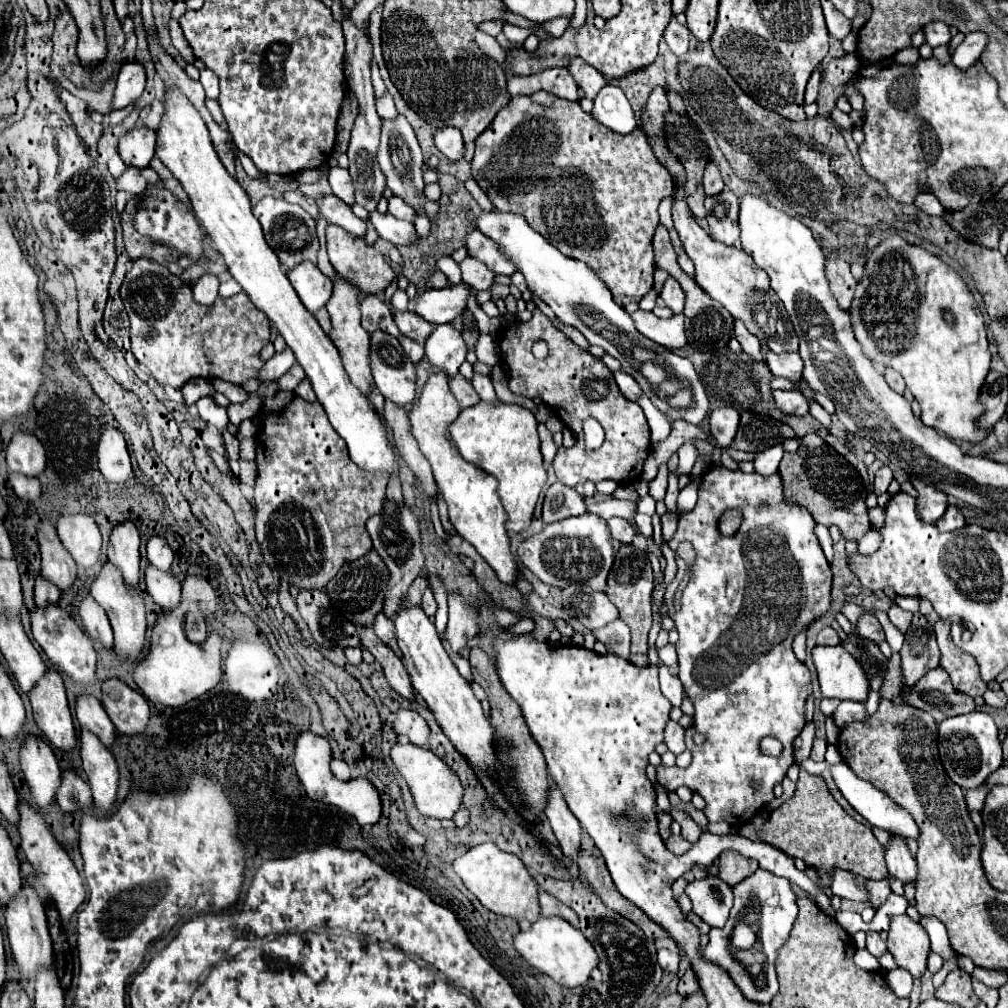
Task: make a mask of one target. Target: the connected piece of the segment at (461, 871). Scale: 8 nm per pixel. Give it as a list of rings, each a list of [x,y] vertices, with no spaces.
[[[481,843],[469,849],[463,857],[455,859],[453,863],[455,873],[463,879],[465,887],[481,901],[483,907],[497,915],[507,915],[517,921],[527,919],[535,923],[539,919],[539,887],[537,881],[529,875],[523,861],[513,855],[501,851],[495,843]]]

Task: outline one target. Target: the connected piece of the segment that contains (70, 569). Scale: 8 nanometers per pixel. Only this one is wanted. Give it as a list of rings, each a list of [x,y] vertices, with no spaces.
[[[43,519],[39,523],[37,541],[41,551],[41,575],[53,581],[59,589],[69,589],[77,577],[77,567],[59,541],[59,535],[51,521]]]

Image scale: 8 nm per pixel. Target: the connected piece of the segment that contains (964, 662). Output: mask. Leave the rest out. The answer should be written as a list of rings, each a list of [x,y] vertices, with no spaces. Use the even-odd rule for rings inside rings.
[[[939,619],[934,624],[933,630],[941,651],[939,665],[949,673],[953,687],[971,697],[983,695],[987,691],[987,683],[979,675],[979,665],[975,663],[973,655],[967,655],[965,651],[959,651],[959,647],[955,647],[949,635],[949,623]]]

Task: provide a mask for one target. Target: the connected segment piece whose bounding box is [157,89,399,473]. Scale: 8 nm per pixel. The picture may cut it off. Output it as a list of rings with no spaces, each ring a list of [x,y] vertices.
[[[177,89],[167,91],[165,113],[157,131],[157,155],[181,181],[199,223],[207,231],[213,247],[221,253],[231,277],[243,287],[251,303],[271,319],[285,343],[293,349],[295,359],[305,369],[317,401],[323,405],[333,429],[345,439],[351,459],[365,471],[399,471],[399,453],[389,445],[385,427],[375,415],[369,399],[355,385],[351,385],[339,351],[323,333],[317,319],[303,307],[303,303],[299,303],[299,297],[281,269],[277,255],[263,237],[257,217],[251,213],[247,193],[227,173],[211,145],[207,125]]]

